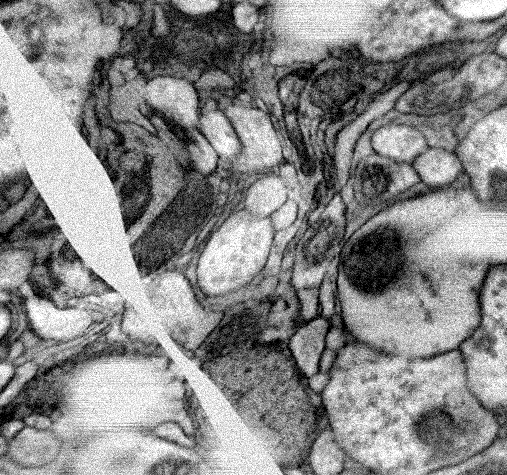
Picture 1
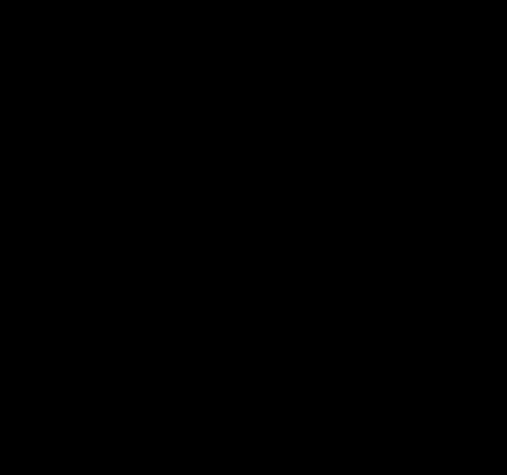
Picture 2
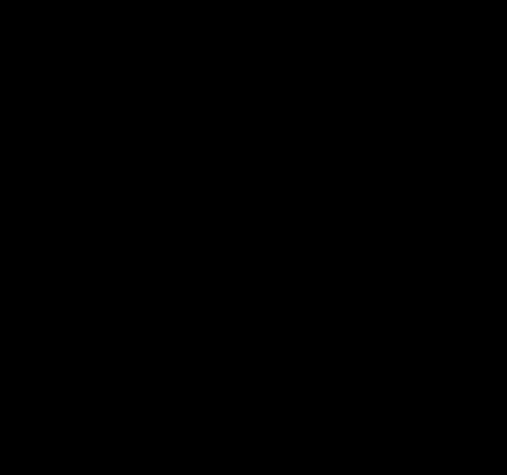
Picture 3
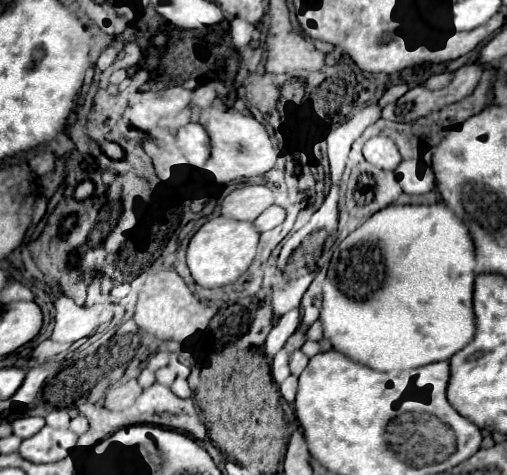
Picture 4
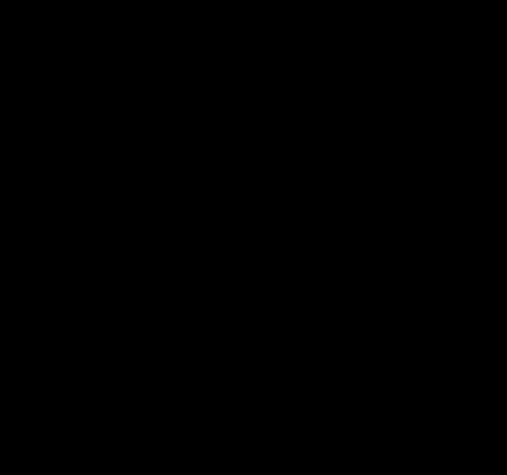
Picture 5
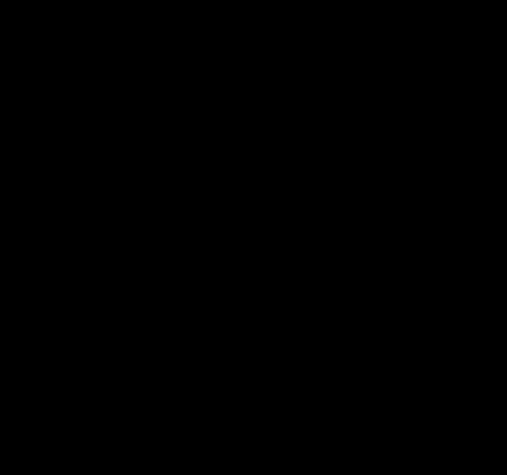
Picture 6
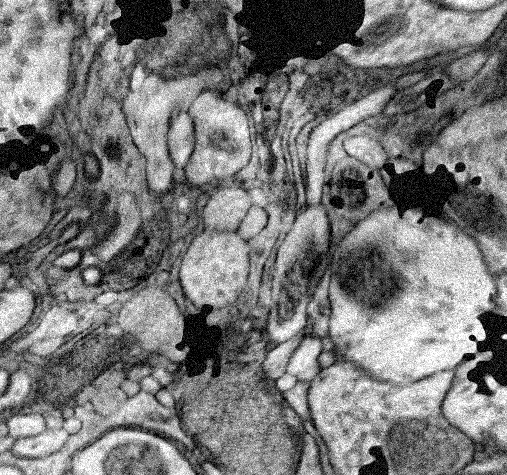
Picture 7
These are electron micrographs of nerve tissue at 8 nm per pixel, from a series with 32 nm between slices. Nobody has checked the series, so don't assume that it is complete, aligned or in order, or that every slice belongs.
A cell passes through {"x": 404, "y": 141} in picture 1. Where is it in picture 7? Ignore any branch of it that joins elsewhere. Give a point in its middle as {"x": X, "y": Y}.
{"x": 362, "y": 149}

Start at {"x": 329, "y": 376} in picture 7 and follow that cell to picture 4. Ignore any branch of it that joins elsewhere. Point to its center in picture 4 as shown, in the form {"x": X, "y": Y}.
{"x": 342, "y": 405}

